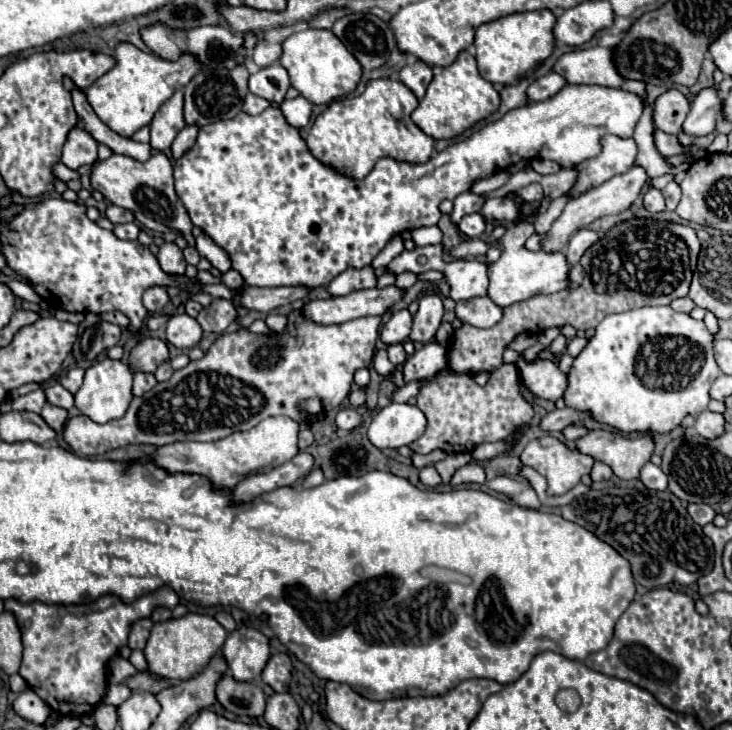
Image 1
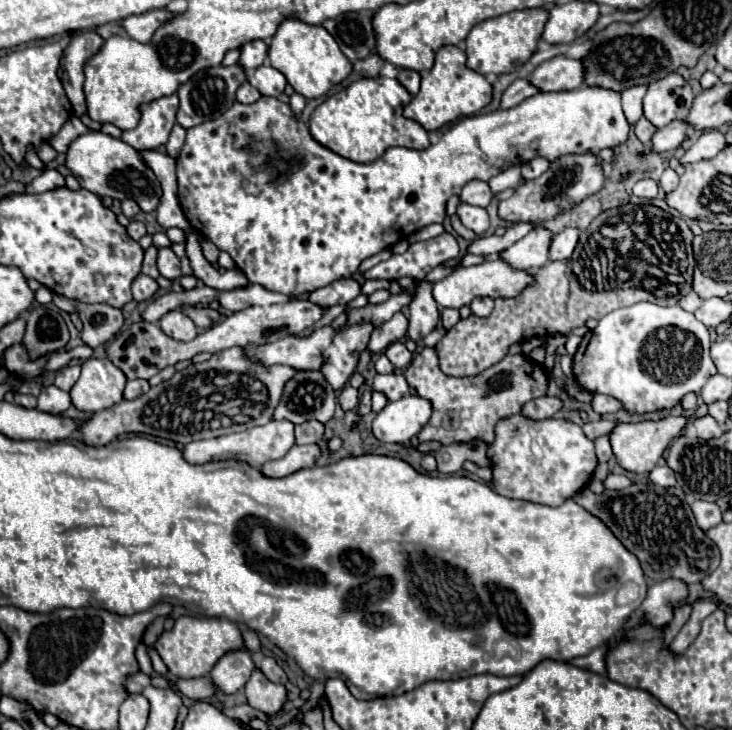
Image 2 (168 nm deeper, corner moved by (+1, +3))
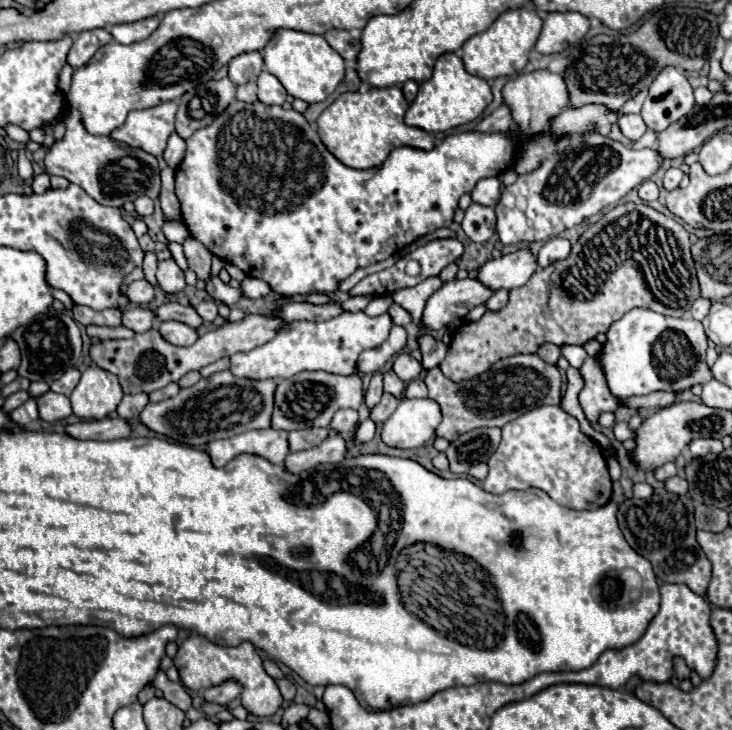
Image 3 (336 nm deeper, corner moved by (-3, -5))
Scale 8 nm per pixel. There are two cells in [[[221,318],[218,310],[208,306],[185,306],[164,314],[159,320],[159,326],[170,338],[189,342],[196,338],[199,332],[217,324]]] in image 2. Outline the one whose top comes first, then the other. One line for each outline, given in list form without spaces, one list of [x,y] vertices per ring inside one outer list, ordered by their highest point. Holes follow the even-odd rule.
[[[194,305],[181,307],[180,309],[181,312],[184,312],[186,316],[189,316],[189,318],[193,320],[200,332],[208,330],[209,327],[217,324],[217,322],[222,318],[218,310],[213,310],[208,306]]]
[[[180,308],[164,314],[159,320],[159,326],[164,334],[181,342],[193,340],[200,332],[193,320],[181,312]]]

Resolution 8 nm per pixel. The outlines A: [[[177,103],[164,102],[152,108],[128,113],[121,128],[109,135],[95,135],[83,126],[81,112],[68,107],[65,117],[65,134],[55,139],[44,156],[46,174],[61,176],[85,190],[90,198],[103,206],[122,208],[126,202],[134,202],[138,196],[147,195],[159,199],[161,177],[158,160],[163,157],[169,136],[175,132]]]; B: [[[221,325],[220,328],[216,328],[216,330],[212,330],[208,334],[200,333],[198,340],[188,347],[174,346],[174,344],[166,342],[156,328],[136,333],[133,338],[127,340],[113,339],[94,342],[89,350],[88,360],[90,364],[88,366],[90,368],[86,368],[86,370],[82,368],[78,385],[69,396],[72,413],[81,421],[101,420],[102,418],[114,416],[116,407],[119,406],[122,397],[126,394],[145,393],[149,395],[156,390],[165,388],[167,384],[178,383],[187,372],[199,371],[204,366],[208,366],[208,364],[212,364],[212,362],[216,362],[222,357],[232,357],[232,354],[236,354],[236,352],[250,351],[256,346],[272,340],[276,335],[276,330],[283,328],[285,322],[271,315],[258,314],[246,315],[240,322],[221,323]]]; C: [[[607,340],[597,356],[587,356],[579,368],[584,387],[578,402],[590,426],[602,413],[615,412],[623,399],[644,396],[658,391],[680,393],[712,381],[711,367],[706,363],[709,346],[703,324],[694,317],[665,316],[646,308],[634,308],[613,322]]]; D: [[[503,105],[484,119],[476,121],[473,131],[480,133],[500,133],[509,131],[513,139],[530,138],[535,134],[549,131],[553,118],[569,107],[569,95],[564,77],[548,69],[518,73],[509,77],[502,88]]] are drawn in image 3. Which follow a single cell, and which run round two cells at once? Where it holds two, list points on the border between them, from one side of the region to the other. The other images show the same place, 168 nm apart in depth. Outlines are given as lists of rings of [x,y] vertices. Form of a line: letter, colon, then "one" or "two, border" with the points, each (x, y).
A: two, border (108, 135), (124, 144), (139, 147), (155, 157)
B: two, border (90, 364), (95, 364), (113, 373), (125, 394)
C: two, border (597, 356), (596, 358), (603, 370), (607, 387), (622, 399)
D: two, border (503, 105), (510, 111), (511, 125), (508, 128), (509, 130)

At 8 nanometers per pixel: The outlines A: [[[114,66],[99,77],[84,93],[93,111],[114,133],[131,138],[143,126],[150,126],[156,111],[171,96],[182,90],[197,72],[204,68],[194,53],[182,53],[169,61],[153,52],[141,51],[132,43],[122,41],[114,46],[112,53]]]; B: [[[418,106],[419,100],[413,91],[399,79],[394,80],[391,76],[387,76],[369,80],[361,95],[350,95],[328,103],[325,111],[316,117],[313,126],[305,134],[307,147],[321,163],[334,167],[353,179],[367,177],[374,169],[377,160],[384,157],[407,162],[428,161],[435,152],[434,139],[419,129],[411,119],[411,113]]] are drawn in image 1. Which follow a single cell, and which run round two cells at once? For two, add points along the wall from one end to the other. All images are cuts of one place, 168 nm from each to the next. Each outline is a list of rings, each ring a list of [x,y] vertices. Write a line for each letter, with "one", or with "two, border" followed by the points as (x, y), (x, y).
A: one
B: one

